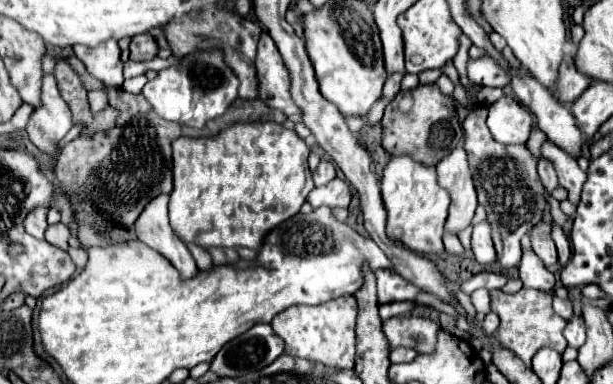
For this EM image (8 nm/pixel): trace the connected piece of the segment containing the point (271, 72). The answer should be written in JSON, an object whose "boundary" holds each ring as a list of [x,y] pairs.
{"boundary":[[[267,31],[259,37],[257,59],[255,59],[257,79],[259,79],[259,99],[269,107],[283,111],[293,123],[301,123],[301,111],[289,95],[289,73],[281,63],[281,55]]]}

